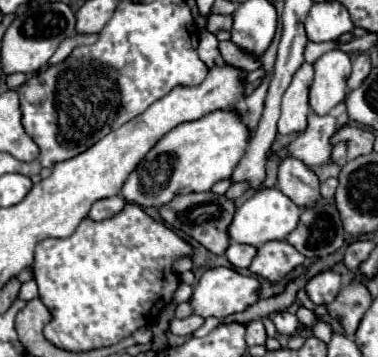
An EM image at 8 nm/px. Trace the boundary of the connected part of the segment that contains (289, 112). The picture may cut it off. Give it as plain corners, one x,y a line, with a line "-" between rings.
304,63
290,87
286,89
282,97
282,115
278,121
278,133
280,135
296,135
306,129
306,119
308,119
308,89
314,77
314,67
310,63

